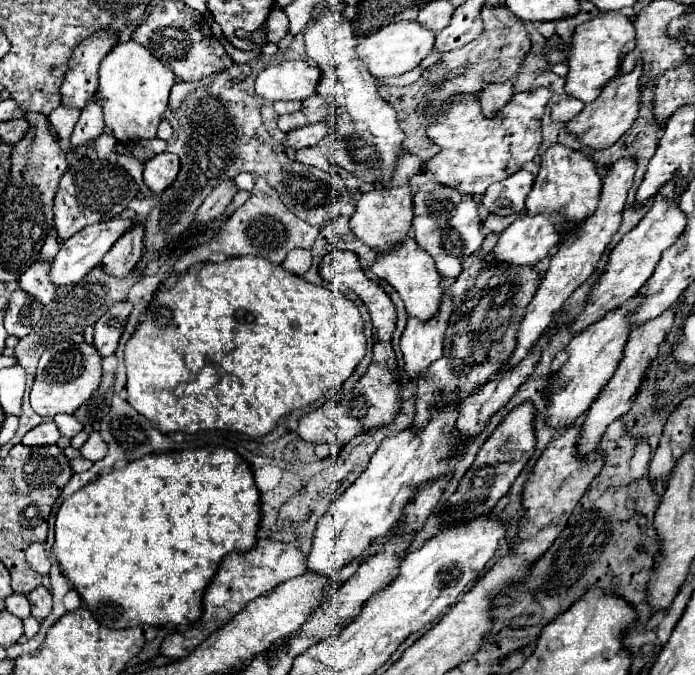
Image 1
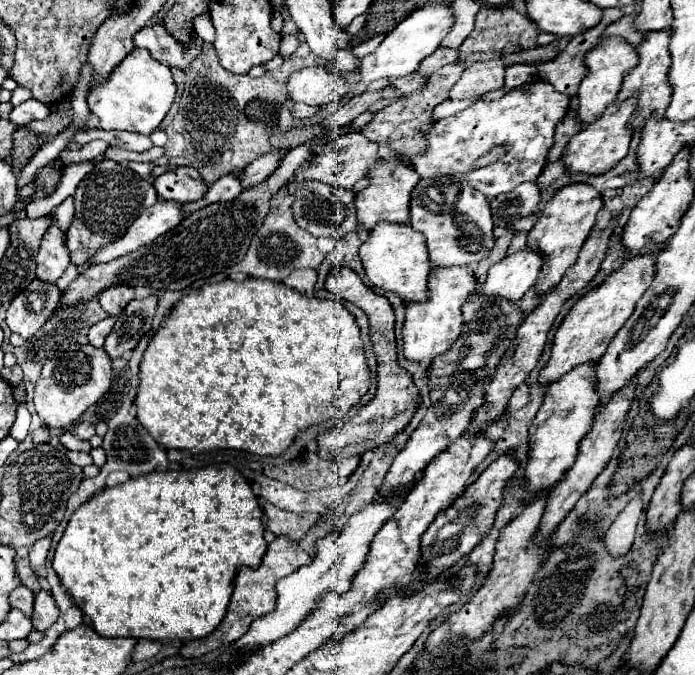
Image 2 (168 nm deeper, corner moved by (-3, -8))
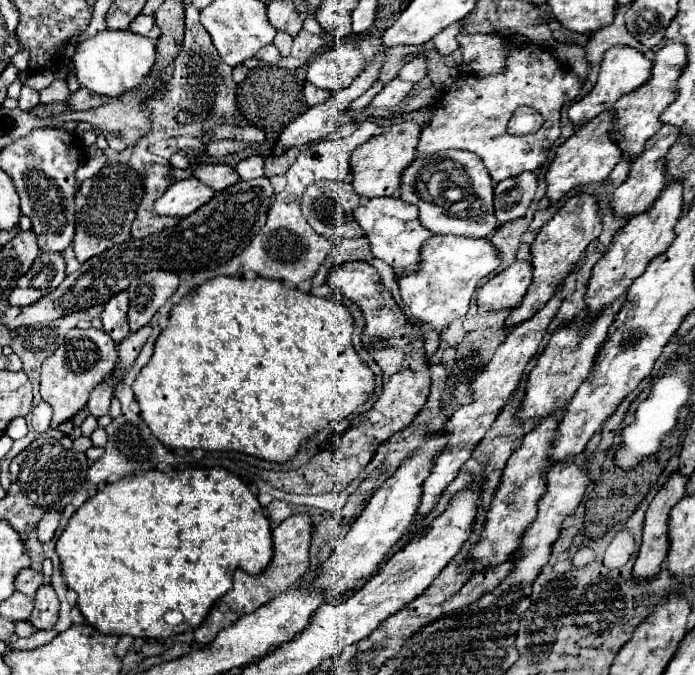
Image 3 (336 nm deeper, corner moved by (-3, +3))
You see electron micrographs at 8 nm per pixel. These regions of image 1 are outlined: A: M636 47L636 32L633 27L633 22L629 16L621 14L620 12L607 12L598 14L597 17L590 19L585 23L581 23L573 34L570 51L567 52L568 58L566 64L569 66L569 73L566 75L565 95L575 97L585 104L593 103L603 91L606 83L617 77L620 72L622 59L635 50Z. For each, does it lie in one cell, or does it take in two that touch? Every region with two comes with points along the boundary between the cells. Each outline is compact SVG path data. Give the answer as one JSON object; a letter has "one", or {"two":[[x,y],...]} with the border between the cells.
{"A":"one"}

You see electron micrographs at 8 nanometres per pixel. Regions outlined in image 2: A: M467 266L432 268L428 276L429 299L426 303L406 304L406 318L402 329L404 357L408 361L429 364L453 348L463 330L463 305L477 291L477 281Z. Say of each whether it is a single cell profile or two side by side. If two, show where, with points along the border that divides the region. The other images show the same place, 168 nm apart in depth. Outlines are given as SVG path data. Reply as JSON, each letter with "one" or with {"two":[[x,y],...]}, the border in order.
{"A":"one"}

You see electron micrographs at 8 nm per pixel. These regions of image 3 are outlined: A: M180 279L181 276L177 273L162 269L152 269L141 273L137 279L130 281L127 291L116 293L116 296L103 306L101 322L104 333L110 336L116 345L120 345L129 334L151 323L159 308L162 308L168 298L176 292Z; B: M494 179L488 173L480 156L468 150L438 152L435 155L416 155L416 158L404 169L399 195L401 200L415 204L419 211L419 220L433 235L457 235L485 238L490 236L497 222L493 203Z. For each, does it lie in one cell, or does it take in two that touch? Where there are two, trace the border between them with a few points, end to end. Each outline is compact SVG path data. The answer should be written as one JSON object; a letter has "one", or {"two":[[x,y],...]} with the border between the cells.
{"A":{"two":[[127,291],[127,322],[131,332]]},"B":"one"}

